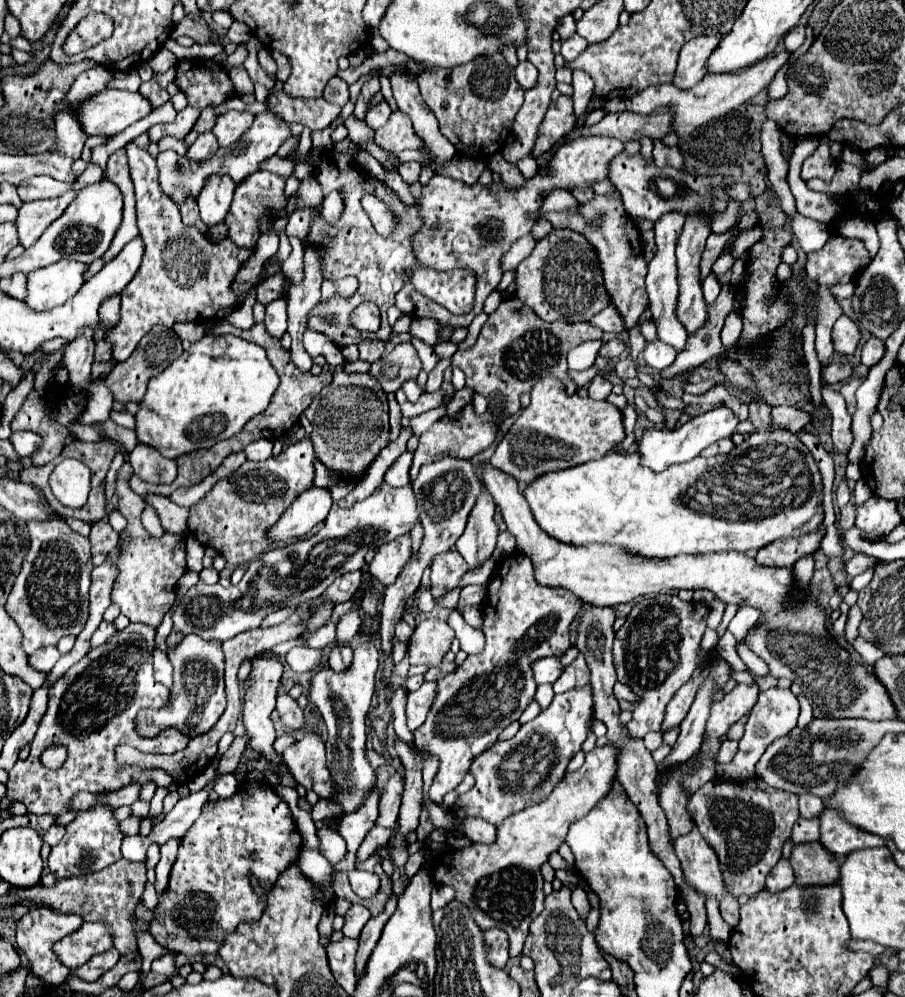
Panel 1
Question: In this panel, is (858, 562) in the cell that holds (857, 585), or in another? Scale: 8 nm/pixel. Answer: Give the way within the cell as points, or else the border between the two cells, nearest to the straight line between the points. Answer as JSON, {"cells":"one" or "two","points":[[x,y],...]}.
{"cells":"two","points":[[853,578],[863,573],[867,568],[873,568]]}

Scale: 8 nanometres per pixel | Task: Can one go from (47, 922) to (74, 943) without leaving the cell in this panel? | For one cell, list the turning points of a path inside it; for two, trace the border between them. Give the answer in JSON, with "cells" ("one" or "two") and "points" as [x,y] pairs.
{"cells":"two","points":[[70,968],[62,965],[57,960],[53,952],[53,946],[76,929],[79,929],[83,922]]}

